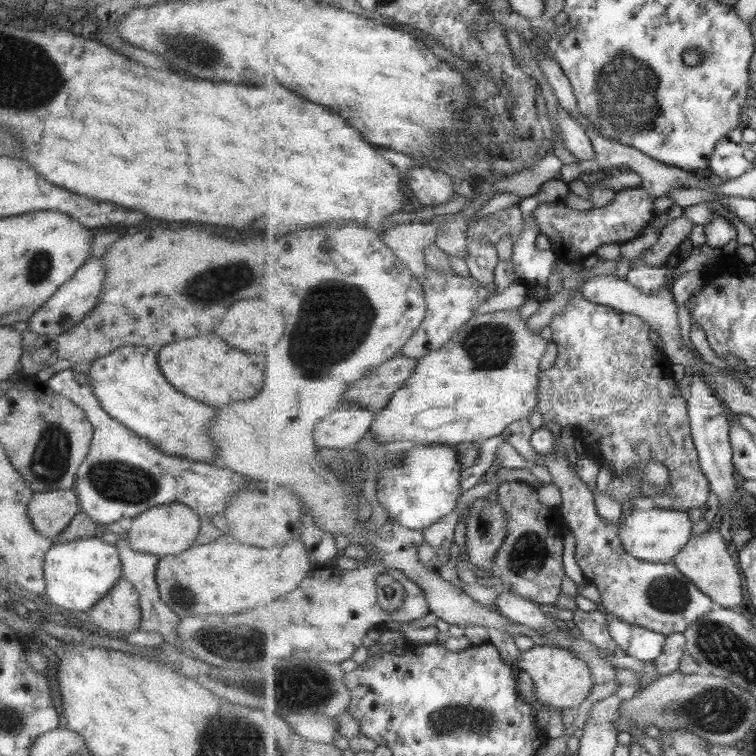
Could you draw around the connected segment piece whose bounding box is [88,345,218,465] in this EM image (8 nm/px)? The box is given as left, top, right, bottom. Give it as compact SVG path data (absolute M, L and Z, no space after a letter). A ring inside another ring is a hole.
M144 345L120 346L106 356L100 355L91 365L93 366L88 374L92 387L94 387L94 394L98 397L102 409L114 420L121 422L138 436L150 439L166 454L176 454L176 456L184 456L184 458L190 458L196 462L208 462L208 464L216 465L214 460L218 458L218 455L214 453L214 443L210 437L210 424L216 418L216 410L206 403L182 394L170 385L160 370L158 353L155 349Z

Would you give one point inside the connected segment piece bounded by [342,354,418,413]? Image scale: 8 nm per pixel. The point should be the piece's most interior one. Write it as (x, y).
(375, 390)

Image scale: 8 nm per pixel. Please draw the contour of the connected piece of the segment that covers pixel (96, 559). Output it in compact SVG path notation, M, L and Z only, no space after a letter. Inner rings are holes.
M97 537L53 543L44 556L46 598L66 610L89 611L123 576L119 550Z

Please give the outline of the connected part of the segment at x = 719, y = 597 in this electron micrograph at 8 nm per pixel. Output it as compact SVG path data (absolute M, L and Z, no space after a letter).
M715 528L708 534L695 535L688 546L678 553L675 563L688 578L696 583L696 586L718 602L719 606L739 609L740 604L744 604L744 600L746 600L743 571L738 560L732 556L728 545L729 540L724 539L724 536Z

